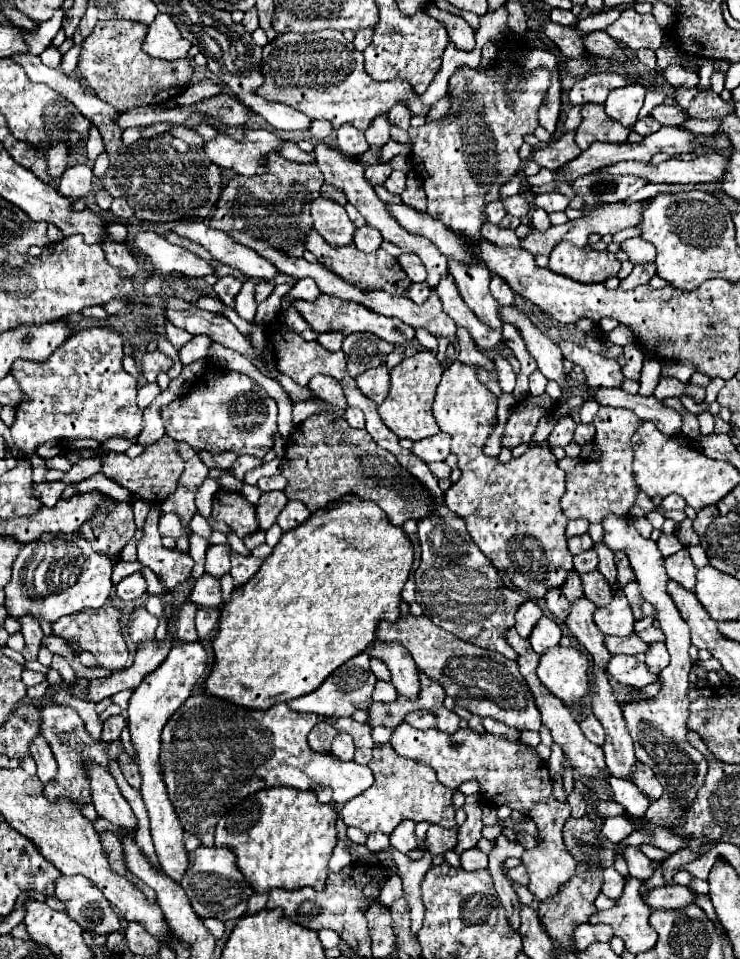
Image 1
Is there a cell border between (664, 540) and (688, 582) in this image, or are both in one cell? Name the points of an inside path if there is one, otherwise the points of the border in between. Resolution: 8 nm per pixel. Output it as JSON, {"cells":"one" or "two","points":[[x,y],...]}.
{"cells":"two","points":[[664,558],[670,557],[671,555],[680,552],[680,550],[683,550],[684,548]]}

